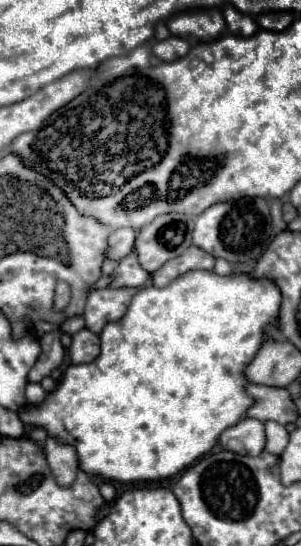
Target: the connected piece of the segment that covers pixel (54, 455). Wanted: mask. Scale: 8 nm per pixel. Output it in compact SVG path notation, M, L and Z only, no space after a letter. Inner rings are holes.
M48 437L44 447L48 463L54 467L54 475L58 475L58 483L72 483L74 475L78 473L76 449L72 445L60 443L56 437Z

